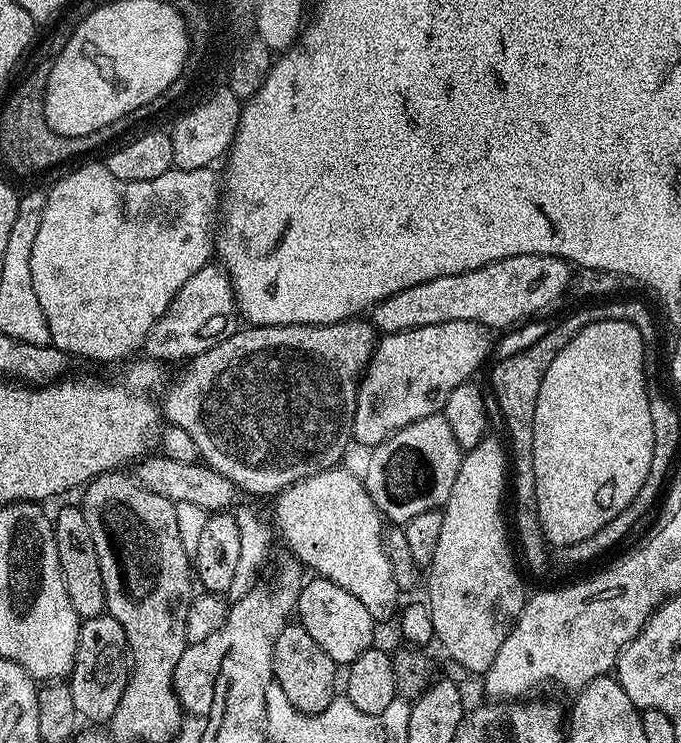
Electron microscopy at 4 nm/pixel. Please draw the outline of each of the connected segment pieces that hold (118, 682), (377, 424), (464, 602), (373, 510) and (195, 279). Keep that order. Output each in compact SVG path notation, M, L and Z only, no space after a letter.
M105 614L83 621L78 630L78 650L74 654L74 666L67 681L77 717L84 719L85 716L86 719L93 720L96 723L93 725L96 726L111 720L114 710L118 710L118 702L122 702L122 690L126 690L129 671L126 630L118 626L115 618Z
M442 322L381 335L356 389L352 440L375 446L410 422L437 415L454 386L469 383L483 366L488 336L489 329L478 322Z
M485 438L478 446L461 455L454 490L444 503L442 535L434 549L432 563L426 569L428 597L426 603L434 618L438 644L448 651L456 664L468 672L483 674L498 655L506 634L520 617L526 591L508 545L504 529L504 471L510 468L506 448L496 440Z
M344 466L327 468L310 478L302 478L294 482L289 488L275 497L276 524L288 543L288 548L293 557L299 560L305 569L313 568L317 577L334 582L342 586L342 590L350 590L366 610L377 622L384 622L397 615L401 607L402 590L396 581L388 551L384 548L384 533L386 521L380 515L378 506L370 498L363 479L352 472L347 472Z
M210 262L198 270L198 274L186 278L182 290L174 294L170 306L166 306L166 314L150 326L150 334L146 334L142 352L147 359L157 362L164 360L181 360L187 362L192 357L202 354L220 344L228 336L238 330L238 309L236 297L232 295L232 284L228 274L219 263Z

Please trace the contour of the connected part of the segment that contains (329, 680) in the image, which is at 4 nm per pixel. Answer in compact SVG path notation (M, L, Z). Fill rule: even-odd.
M299 622L285 624L282 634L278 634L278 642L274 642L272 675L275 684L282 686L286 698L294 702L297 712L304 712L307 716L318 714L334 703L337 699L336 672L338 666L330 654L326 654L326 650L322 650L322 646L318 646L310 634L306 634Z

